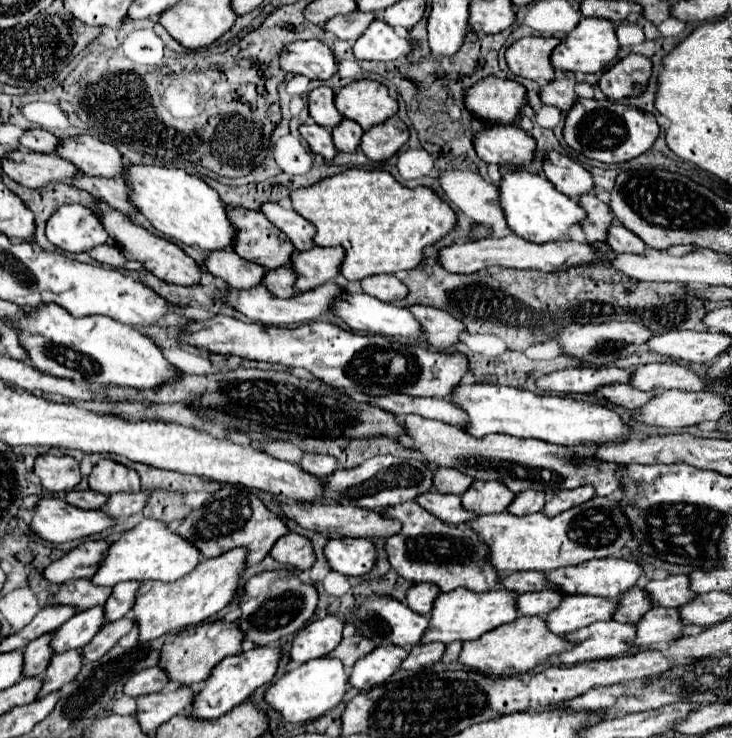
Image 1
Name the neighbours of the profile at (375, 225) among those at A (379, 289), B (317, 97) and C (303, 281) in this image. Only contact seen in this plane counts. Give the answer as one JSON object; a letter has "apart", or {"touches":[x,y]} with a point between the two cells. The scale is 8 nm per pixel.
{"A":{"touches":[376,274]},"B":"apart","C":{"touches":[336,246]}}

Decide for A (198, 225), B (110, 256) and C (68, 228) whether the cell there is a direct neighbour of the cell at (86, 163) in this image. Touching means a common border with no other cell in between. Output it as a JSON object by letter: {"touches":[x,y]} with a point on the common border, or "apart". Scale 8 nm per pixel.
{"A":{"touches":[127,170]},"B":"apart","C":"apart"}

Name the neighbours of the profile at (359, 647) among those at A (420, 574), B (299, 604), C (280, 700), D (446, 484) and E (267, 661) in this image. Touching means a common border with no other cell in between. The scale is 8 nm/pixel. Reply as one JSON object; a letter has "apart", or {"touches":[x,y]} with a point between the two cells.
{"A":"apart","B":"apart","C":{"touches":[340,661]},"D":"apart","E":"apart"}

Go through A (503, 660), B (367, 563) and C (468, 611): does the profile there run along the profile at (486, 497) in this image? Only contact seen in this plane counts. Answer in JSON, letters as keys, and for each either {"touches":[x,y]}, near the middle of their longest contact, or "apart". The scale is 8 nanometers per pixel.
{"A":"apart","B":"apart","C":"apart"}

